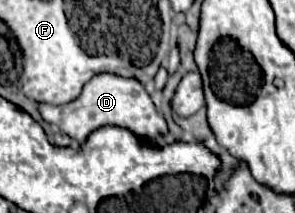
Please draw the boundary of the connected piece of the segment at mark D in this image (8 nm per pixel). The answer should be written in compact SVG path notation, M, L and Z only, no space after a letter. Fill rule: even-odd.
M96 75L92 77L84 89L82 95L66 105L38 105L42 119L56 125L62 133L66 133L68 137L76 139L80 145L88 139L88 135L104 125L116 125L116 127L124 127L128 131L132 131L138 137L146 137L146 139L156 139L160 135L164 135L168 131L164 117L156 111L150 95L146 93L144 85L136 79L126 79L126 77L118 77L118 75Z

